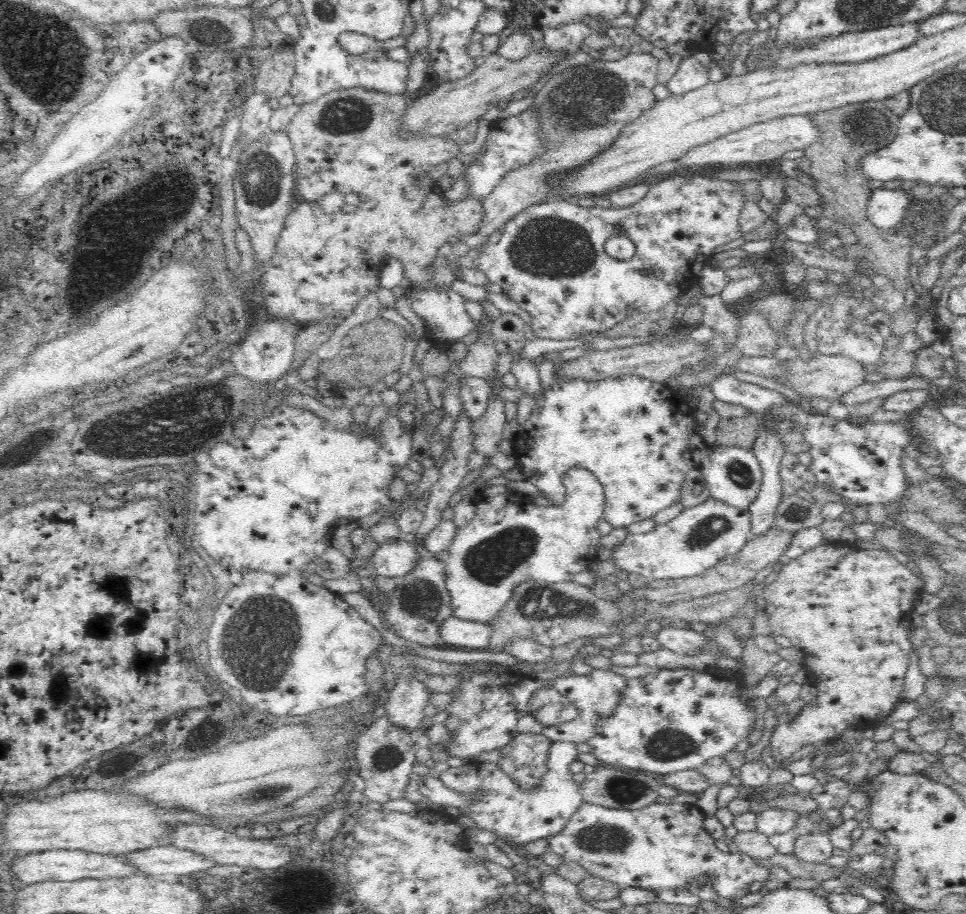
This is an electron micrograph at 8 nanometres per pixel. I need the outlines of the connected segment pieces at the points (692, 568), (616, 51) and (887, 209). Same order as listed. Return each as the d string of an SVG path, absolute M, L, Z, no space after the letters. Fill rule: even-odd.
M711 496L701 505L684 508L678 516L650 532L628 534L614 547L611 558L616 571L638 574L647 580L690 578L712 568L721 558L735 555L749 541L751 528L749 509L740 510Z
M608 28L606 34L612 39L613 44L600 50L602 61L615 61L629 54L650 53L655 47L644 37L638 36L632 28Z
M879 187L871 192L867 217L876 228L888 230L904 220L904 212L912 200L904 190Z

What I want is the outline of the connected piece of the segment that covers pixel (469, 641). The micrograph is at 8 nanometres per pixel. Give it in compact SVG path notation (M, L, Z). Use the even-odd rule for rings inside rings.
M446 618L440 625L440 640L464 649L487 649L492 628L490 625L455 618Z

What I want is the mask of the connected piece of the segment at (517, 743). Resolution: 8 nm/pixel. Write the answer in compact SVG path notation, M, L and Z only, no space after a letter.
M522 732L499 749L500 770L523 790L536 788L548 770L552 741L541 734Z

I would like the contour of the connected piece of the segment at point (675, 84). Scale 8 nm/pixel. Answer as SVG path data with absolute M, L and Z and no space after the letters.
M692 54L680 63L676 74L666 82L672 95L695 91L710 83L709 68L700 63Z

